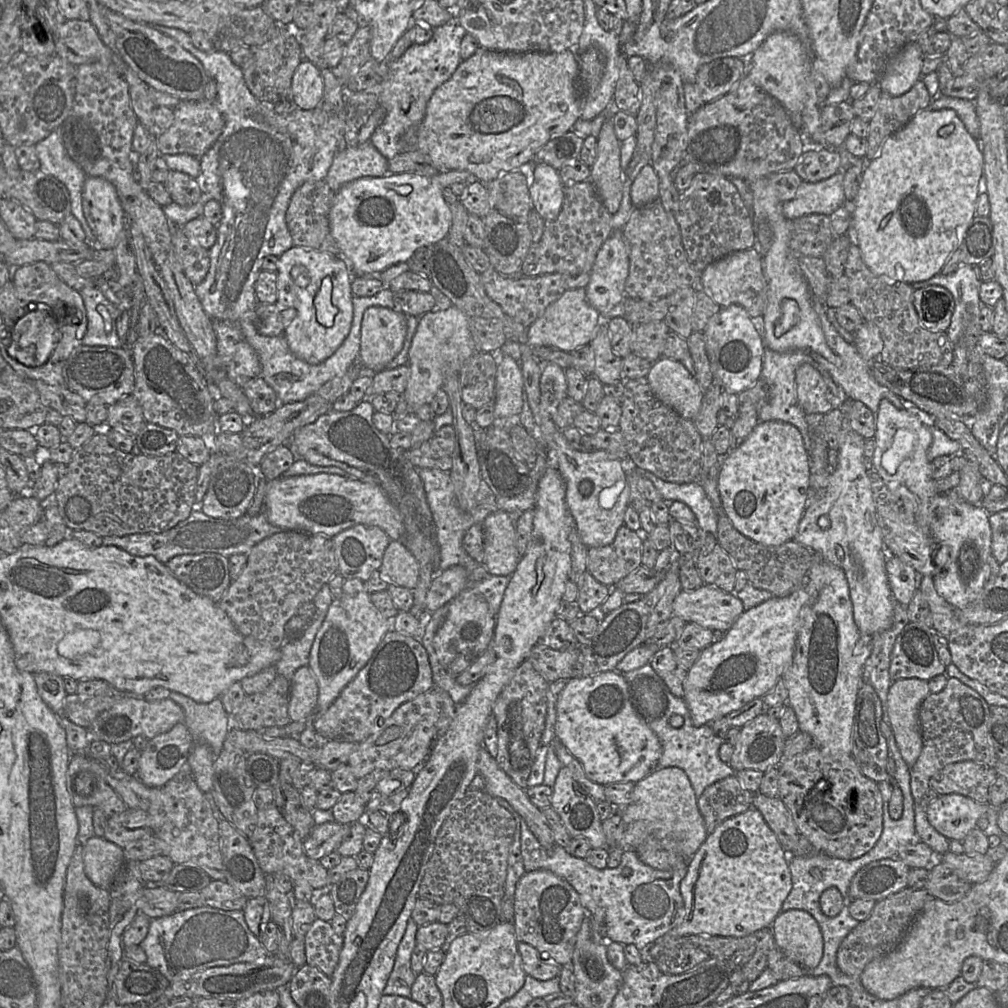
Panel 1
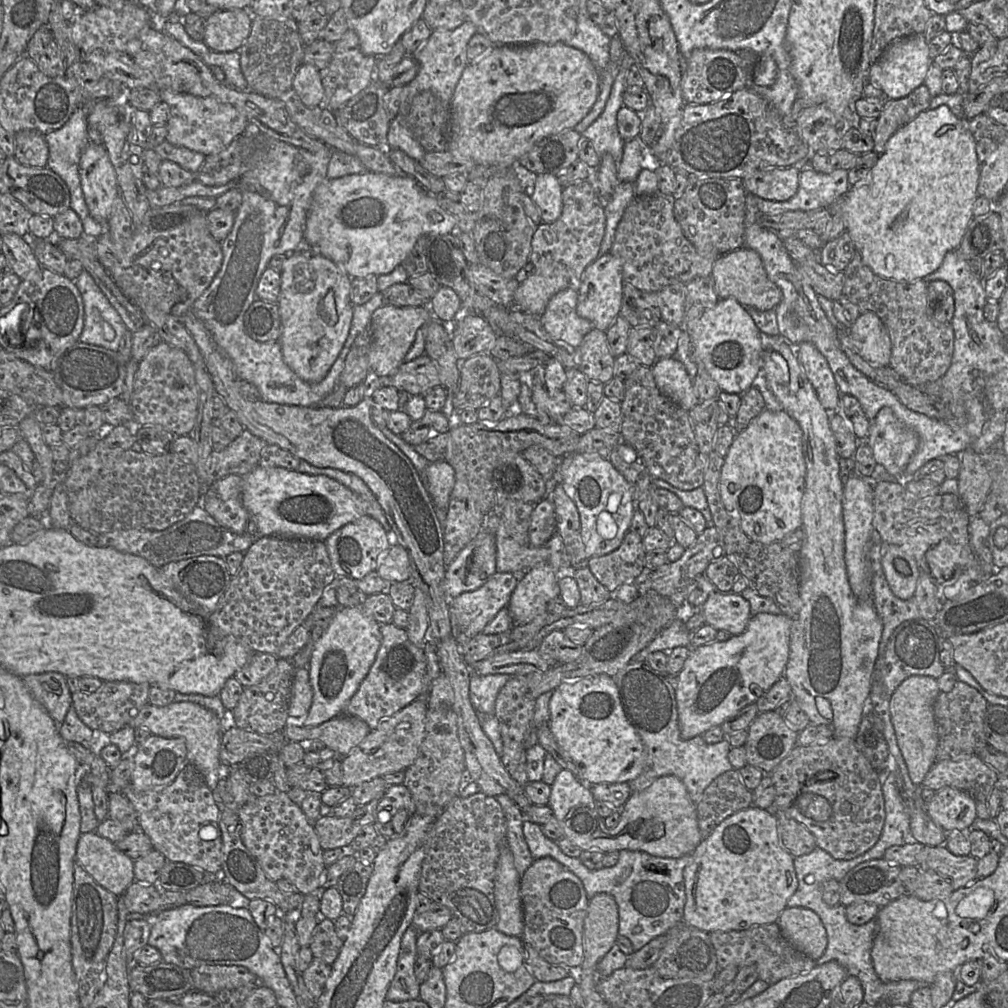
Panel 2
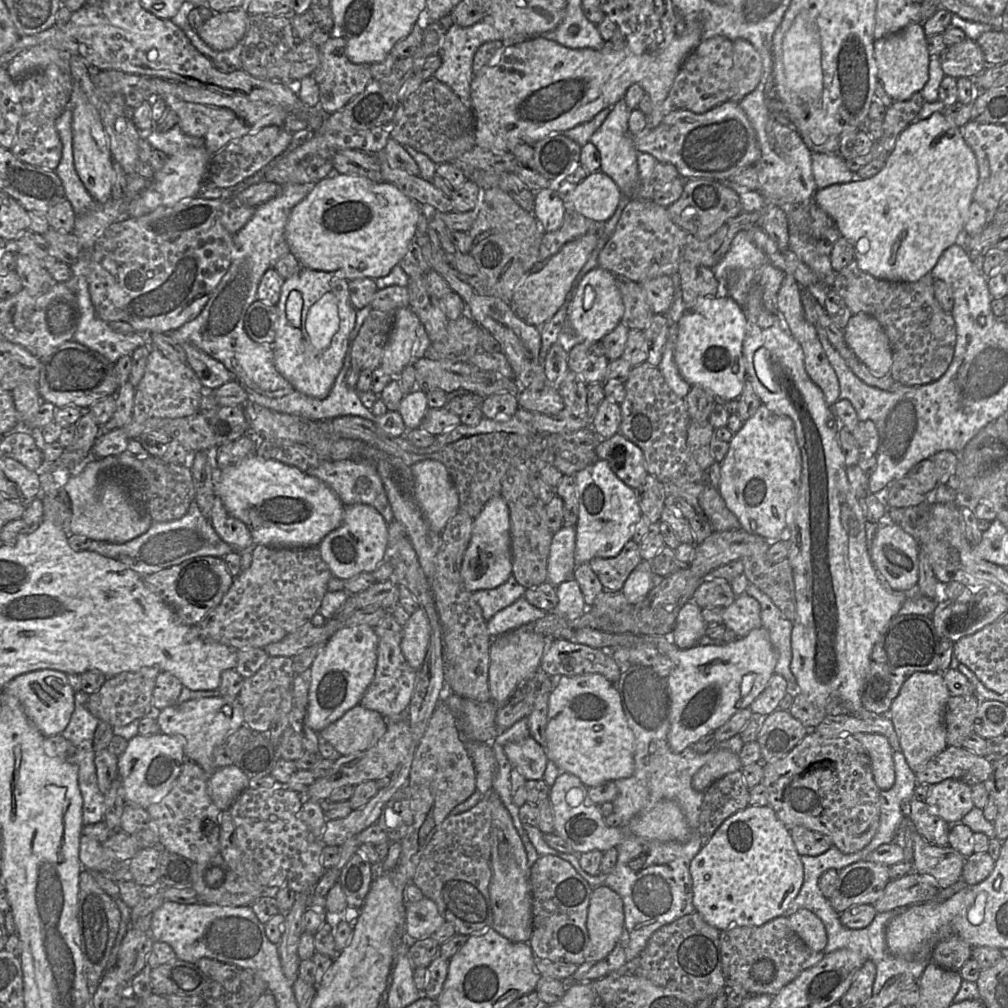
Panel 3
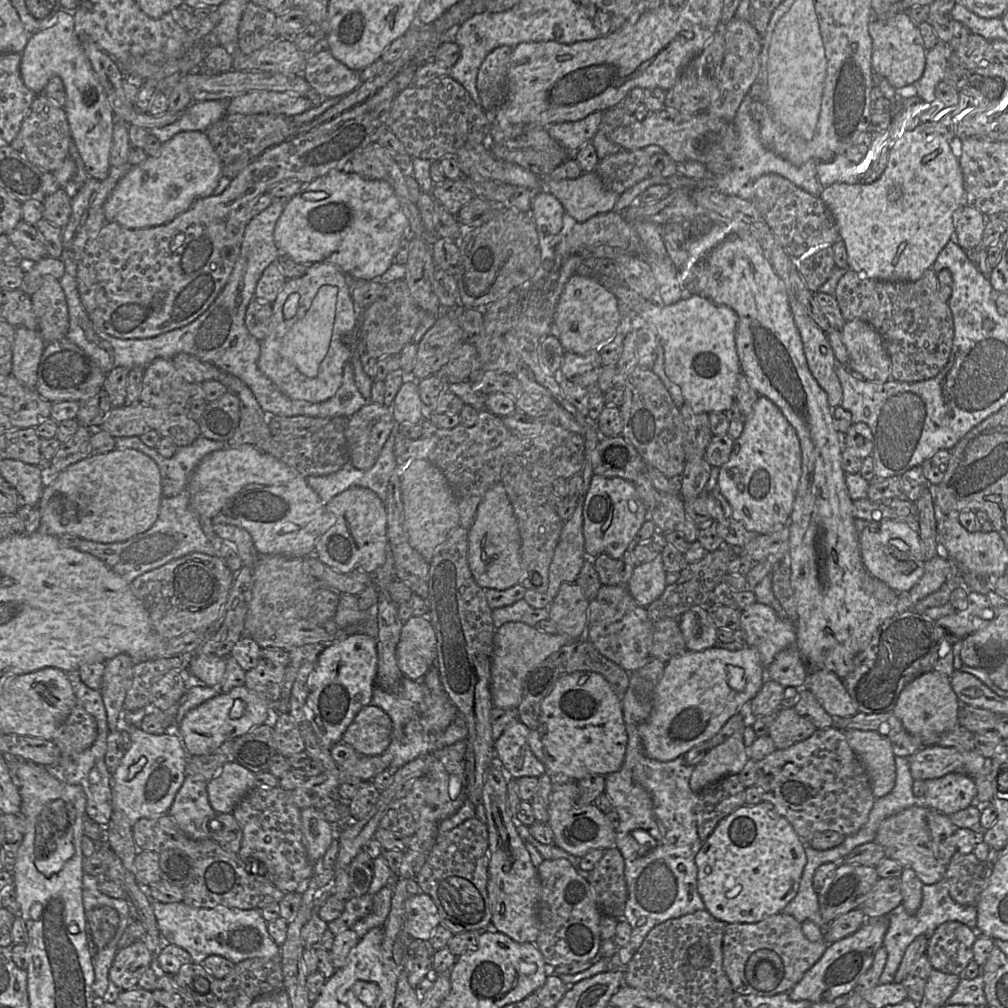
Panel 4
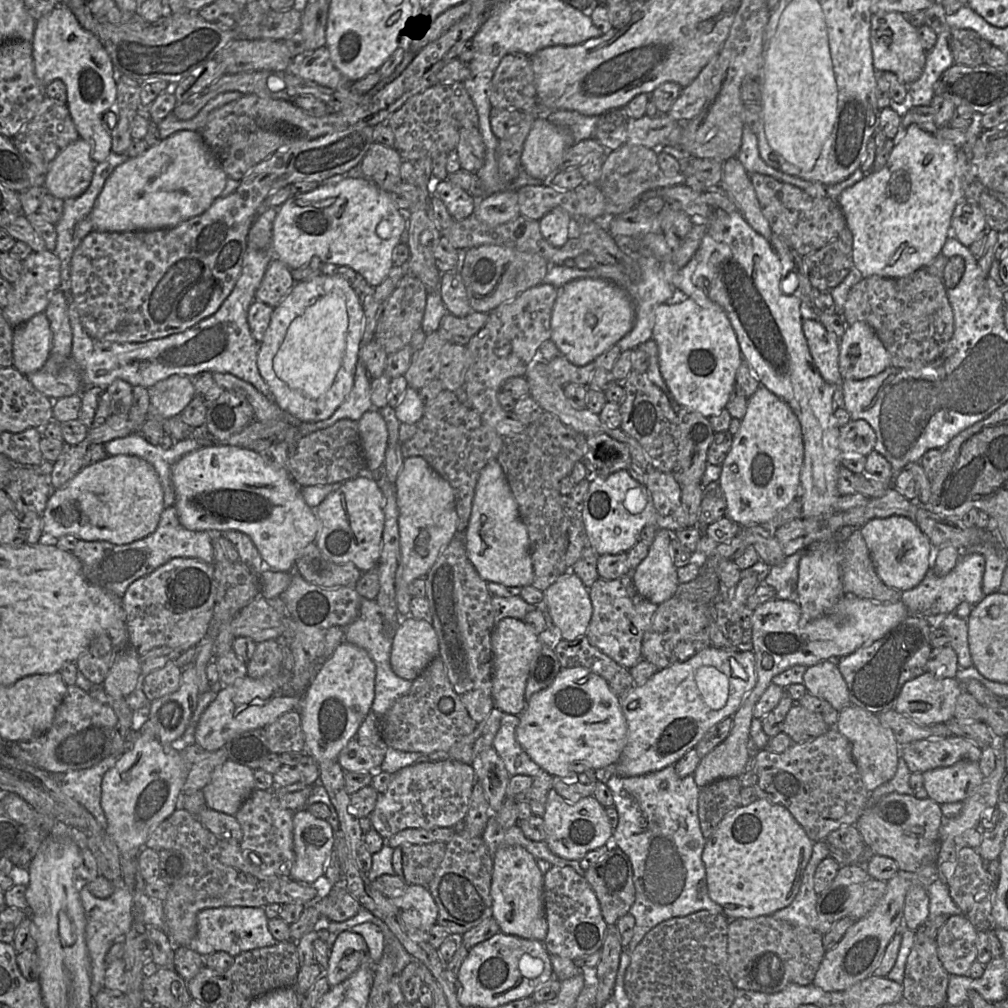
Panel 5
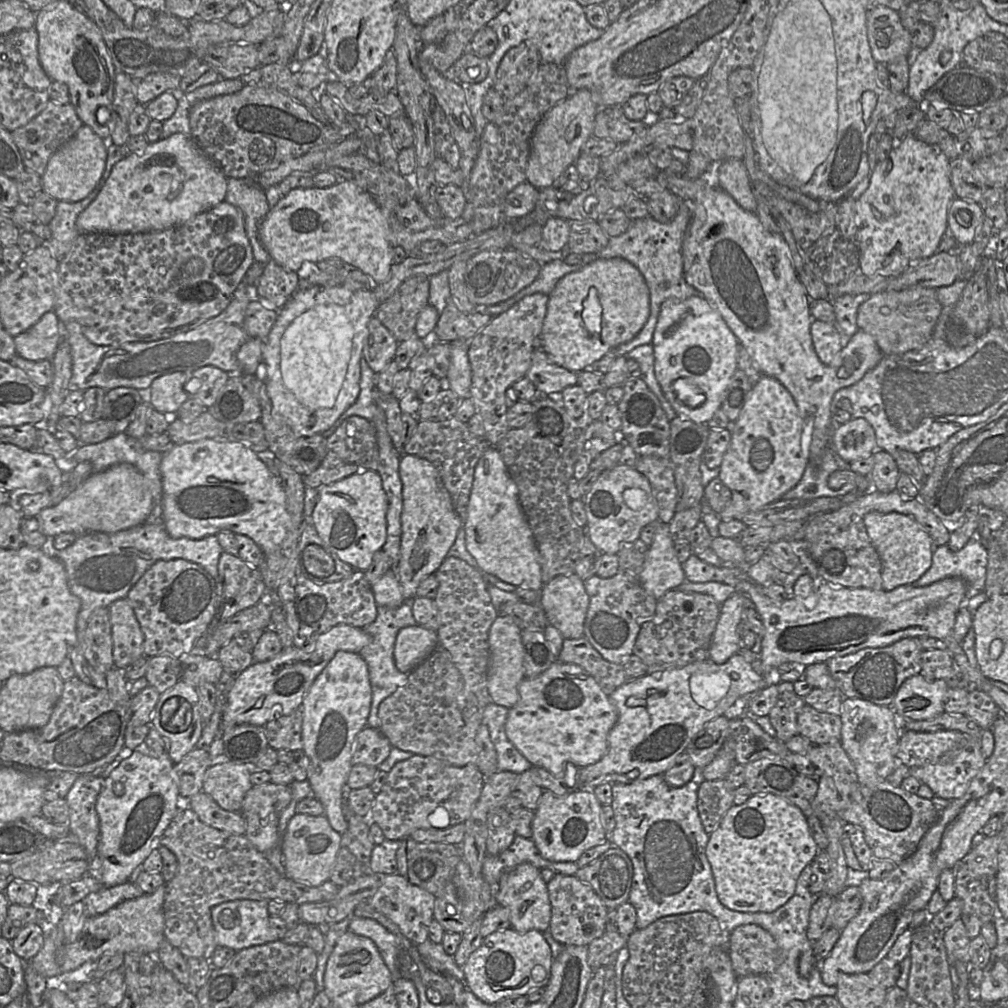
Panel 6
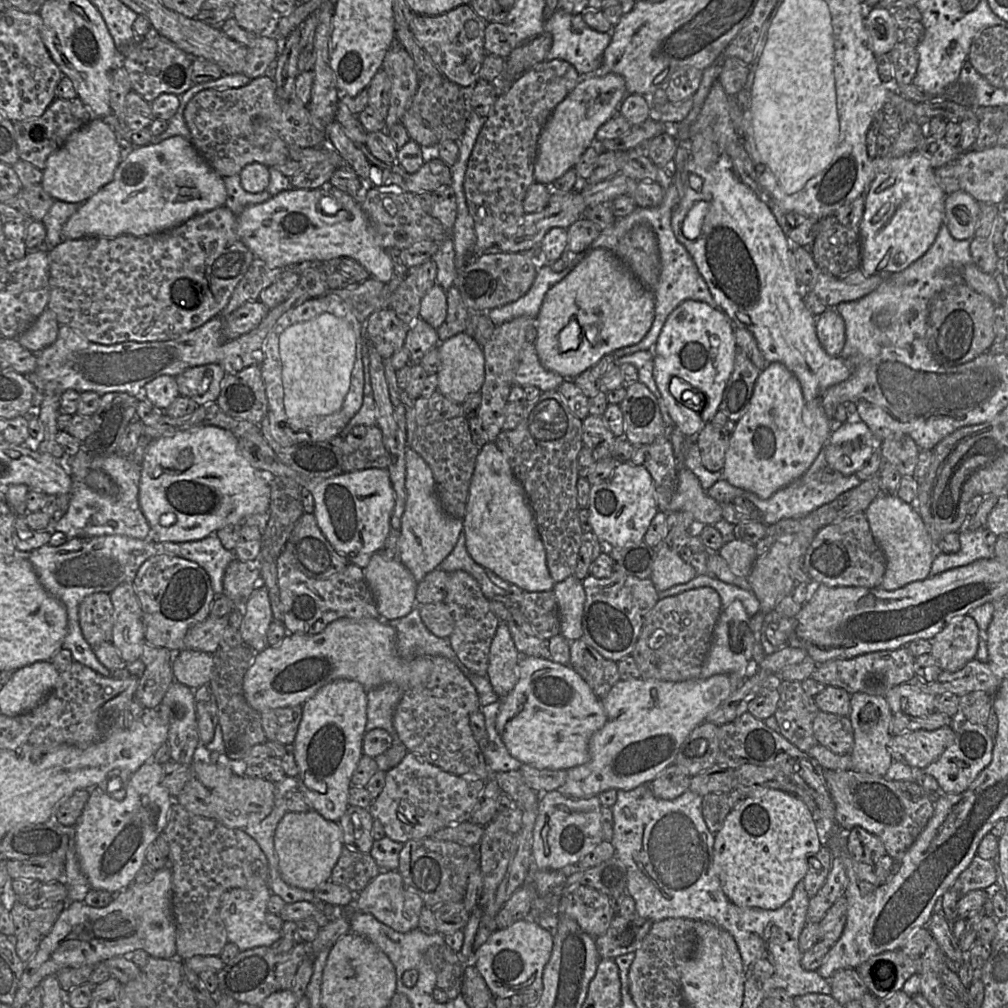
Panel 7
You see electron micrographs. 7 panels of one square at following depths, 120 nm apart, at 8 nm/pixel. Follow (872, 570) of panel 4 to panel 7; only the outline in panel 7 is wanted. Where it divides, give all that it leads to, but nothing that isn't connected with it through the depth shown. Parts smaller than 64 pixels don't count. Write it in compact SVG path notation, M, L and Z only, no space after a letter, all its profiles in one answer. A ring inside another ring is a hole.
M880 494L868 506L865 515L871 533L886 558L883 589L894 591L929 577L934 557L942 552L933 545L915 505L903 502L895 494Z

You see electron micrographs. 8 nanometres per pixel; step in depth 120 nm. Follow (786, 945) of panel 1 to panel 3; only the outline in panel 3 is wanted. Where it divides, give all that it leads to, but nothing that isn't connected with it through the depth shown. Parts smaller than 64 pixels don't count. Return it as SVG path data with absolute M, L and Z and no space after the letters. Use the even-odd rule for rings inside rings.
M807 909L791 914L789 923L793 931L813 951L823 951L827 945L827 934L821 919Z

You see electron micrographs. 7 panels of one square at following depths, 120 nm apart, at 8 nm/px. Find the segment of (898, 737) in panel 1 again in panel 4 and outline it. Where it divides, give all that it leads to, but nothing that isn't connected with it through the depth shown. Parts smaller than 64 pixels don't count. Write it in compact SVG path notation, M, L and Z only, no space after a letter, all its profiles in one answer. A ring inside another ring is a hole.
M934 670L923 673L901 691L892 713L912 735L918 736L923 746L937 745L940 736L958 724L960 702L953 691L950 677Z

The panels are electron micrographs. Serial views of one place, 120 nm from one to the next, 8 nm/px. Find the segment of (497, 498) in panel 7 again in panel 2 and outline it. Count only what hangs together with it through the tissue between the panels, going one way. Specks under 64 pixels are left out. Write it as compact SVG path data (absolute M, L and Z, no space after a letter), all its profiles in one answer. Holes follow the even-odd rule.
M483 528L446 568L444 586L449 600L477 590L495 573L495 535Z

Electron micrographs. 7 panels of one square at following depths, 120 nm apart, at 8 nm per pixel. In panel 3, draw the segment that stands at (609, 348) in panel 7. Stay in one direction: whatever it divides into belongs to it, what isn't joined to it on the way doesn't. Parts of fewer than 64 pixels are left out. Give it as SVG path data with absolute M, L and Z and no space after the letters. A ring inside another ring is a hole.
M595 267L579 281L571 295L567 324L578 341L600 341L621 322L624 305L615 274L611 271Z

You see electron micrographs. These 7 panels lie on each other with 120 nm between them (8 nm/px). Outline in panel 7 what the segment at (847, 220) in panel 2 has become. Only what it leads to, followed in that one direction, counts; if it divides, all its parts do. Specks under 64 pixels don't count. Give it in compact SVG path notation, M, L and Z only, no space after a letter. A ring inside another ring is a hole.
M917 150L891 158L865 194L865 207L858 227L861 245L861 271L866 277L898 273L923 256L934 243L944 222L946 193L937 183L934 168Z

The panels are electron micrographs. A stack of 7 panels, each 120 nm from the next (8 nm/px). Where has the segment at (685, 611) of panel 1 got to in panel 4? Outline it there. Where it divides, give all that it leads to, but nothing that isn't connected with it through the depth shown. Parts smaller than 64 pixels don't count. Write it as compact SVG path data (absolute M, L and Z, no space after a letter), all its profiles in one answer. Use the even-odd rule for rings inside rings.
M755 602L741 611L741 629L746 633L746 643L758 650L765 672L779 652L796 643L795 623L788 617L780 618L773 608L762 603Z

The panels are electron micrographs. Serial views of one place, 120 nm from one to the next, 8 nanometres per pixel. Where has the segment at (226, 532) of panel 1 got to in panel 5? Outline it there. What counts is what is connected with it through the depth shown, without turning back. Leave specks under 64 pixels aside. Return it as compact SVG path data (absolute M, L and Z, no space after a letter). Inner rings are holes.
M173 505L164 509L156 530L147 537L123 545L101 540L79 540L71 552L80 560L83 575L89 583L103 588L122 601L130 584L173 558L195 558L213 565L212 537L213 533L209 531L192 531L183 527Z

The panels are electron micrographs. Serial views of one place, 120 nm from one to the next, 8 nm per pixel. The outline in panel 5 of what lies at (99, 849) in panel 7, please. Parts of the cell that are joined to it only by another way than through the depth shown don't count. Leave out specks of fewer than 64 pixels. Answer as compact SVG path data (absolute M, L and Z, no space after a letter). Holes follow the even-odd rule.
M141 733L132 749L121 755L115 766L109 769L102 780L101 807L107 819L106 832L115 842L120 855L132 858L145 847L153 830L175 809L180 807L180 794L183 791L183 766L180 752L171 744L147 739Z

